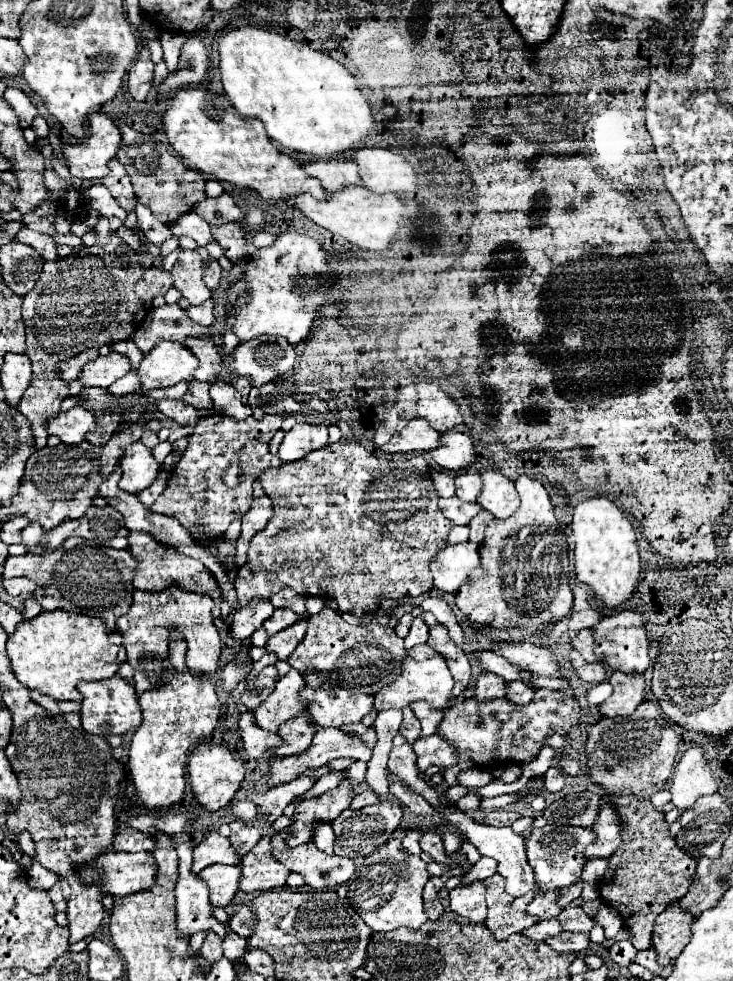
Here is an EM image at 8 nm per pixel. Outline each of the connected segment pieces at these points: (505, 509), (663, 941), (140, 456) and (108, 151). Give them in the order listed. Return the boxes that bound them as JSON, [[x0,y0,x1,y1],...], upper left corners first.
[[478,471,520,519],[652,901,696,965],[120,441,160,493],[64,113,122,179]]

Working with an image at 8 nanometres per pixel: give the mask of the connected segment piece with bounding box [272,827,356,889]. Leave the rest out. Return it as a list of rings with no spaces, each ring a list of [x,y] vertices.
[[[290,827],[272,835],[272,853],[274,857],[278,857],[278,861],[286,865],[286,869],[294,873],[302,873],[308,887],[312,889],[338,887],[354,875],[356,865],[352,859],[328,855],[320,851],[314,845],[314,841],[302,843],[298,847],[288,847],[286,843],[288,829]]]

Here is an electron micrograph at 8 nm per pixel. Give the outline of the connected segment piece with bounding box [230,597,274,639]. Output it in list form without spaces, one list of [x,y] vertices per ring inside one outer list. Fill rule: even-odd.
[[[254,599],[250,601],[248,607],[236,609],[234,611],[234,619],[232,619],[232,629],[230,635],[236,639],[246,639],[250,637],[250,633],[254,629],[258,629],[258,625],[262,625],[262,621],[266,621],[266,617],[270,617],[270,613],[274,611],[270,599]]]

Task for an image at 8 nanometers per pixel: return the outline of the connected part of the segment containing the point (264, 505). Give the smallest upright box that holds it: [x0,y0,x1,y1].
[236,479,274,567]

